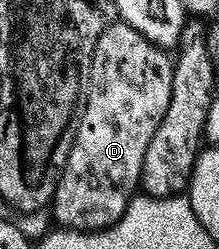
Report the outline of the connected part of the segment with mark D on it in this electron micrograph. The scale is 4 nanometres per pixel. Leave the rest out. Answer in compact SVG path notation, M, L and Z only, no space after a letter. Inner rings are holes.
M115 21L110 27L103 29L103 33L95 45L93 62L87 68L87 90L84 92L83 106L79 111L77 132L73 134L73 144L69 150L65 168L63 168L60 177L57 179L57 188L53 194L51 219L58 228L68 229L70 231L101 231L105 227L114 227L119 221L119 217L123 217L129 200L138 194L139 184L141 182L141 170L143 169L143 157L147 153L147 145L151 145L151 137L155 137L155 129L159 129L159 121L163 121L163 117L167 113L167 105L171 101L173 59L165 55L168 54L162 48L147 42L143 37L143 33L139 33L131 25L127 25L123 21Z

